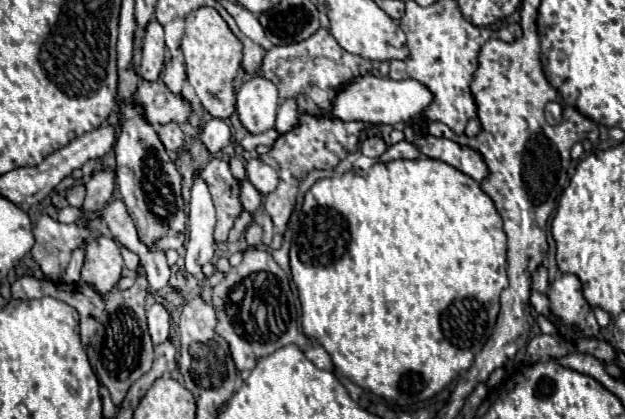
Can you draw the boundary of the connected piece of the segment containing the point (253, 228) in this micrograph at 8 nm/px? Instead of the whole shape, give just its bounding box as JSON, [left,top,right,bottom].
[245,224,263,246]

